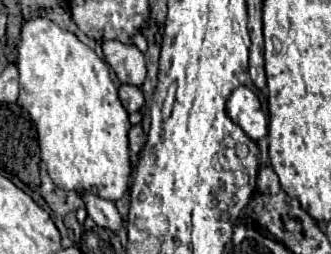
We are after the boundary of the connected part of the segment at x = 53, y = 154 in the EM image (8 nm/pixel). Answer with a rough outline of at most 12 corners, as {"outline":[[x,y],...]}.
{"outline":[[21,25],[19,105],[61,189],[117,201],[131,161],[109,67]]}

